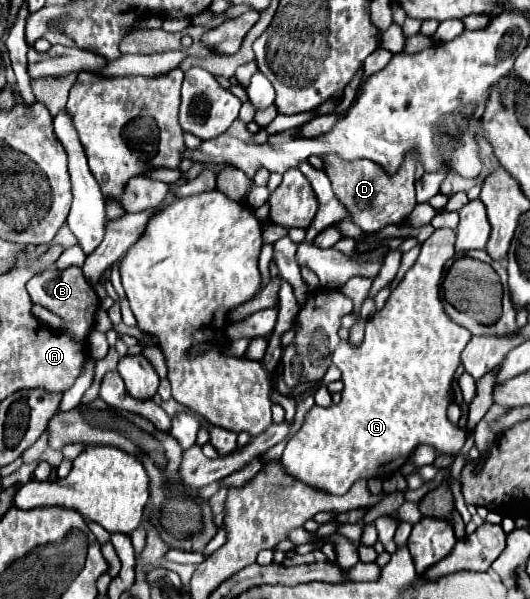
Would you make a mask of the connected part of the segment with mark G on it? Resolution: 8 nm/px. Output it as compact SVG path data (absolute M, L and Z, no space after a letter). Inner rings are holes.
M450 227L436 229L430 239L422 243L420 255L402 283L392 291L386 307L374 313L366 321L366 337L360 347L352 347L342 341L332 355L334 365L342 371L342 401L328 409L312 407L306 415L302 429L288 441L282 453L282 467L294 479L312 485L318 491L330 495L344 495L354 481L388 477L396 473L418 445L432 445L438 453L458 453L466 441L464 429L452 425L446 417L446 409L452 401L450 385L458 369L460 353L472 339L472 333L456 325L444 311L440 301L440 283L446 263L454 257L456 231Z

